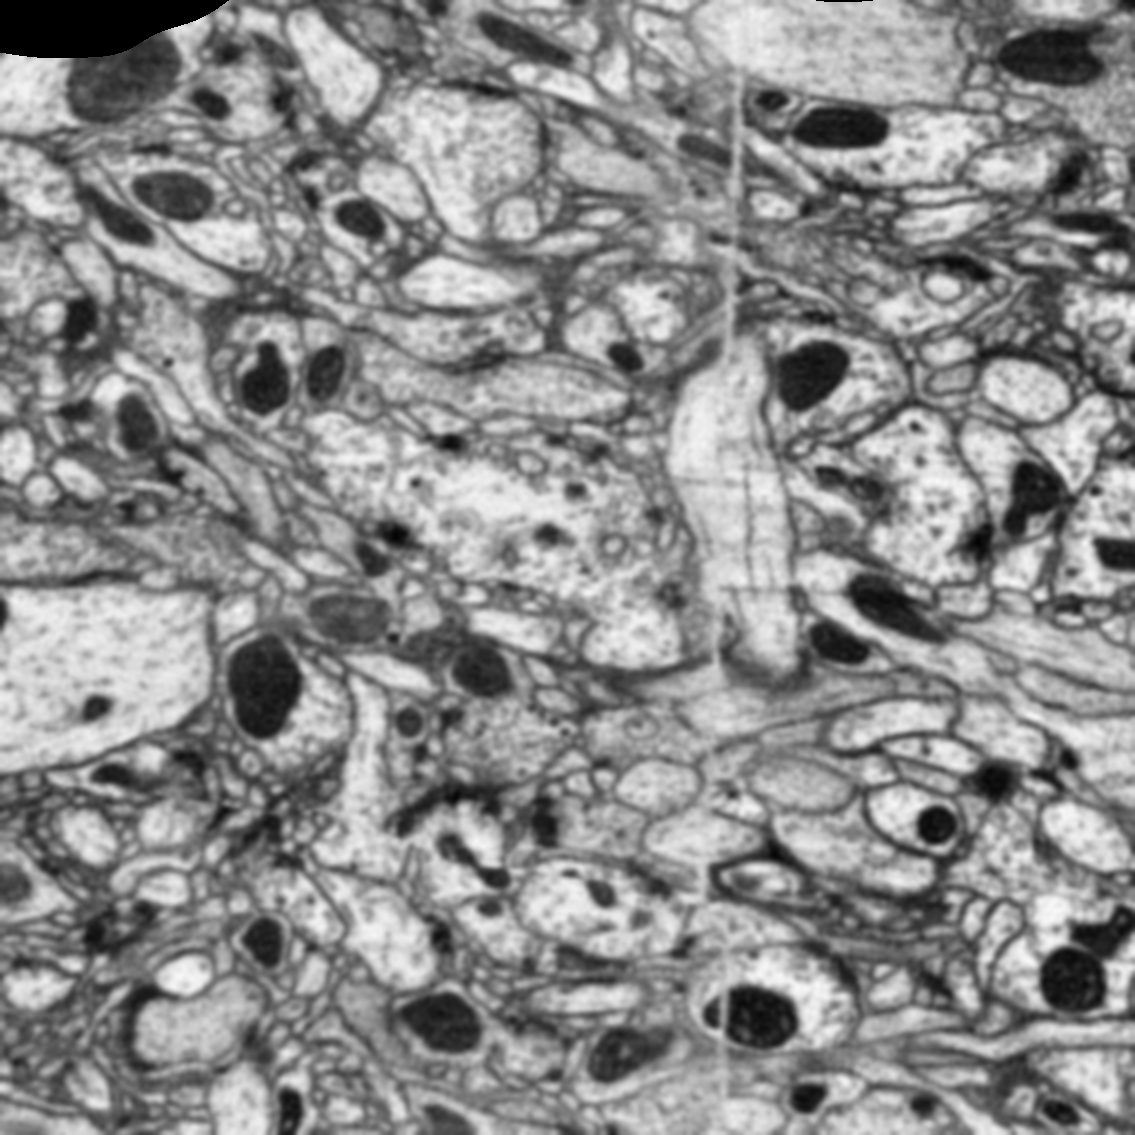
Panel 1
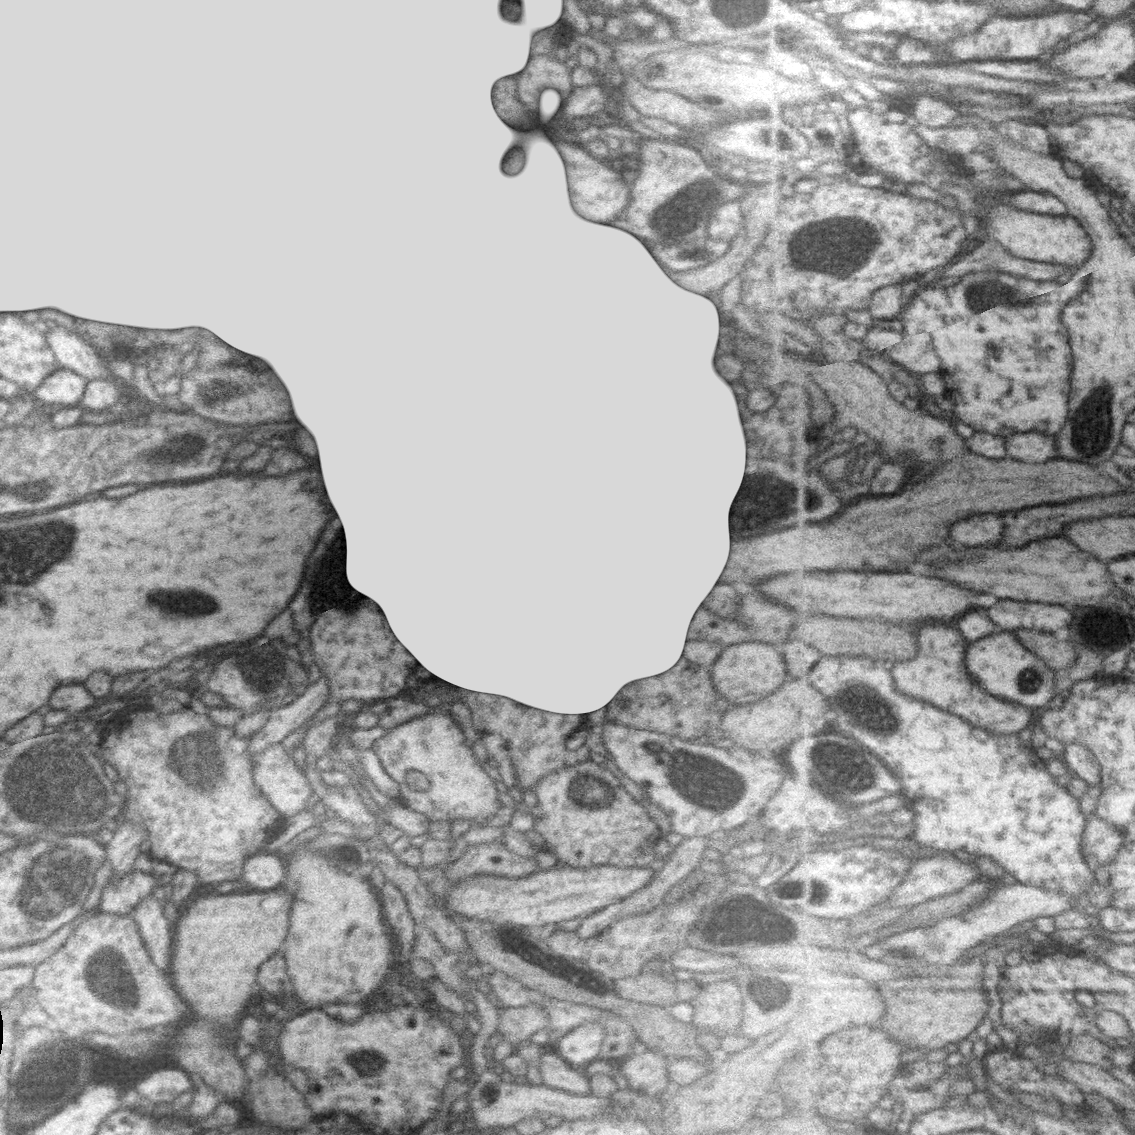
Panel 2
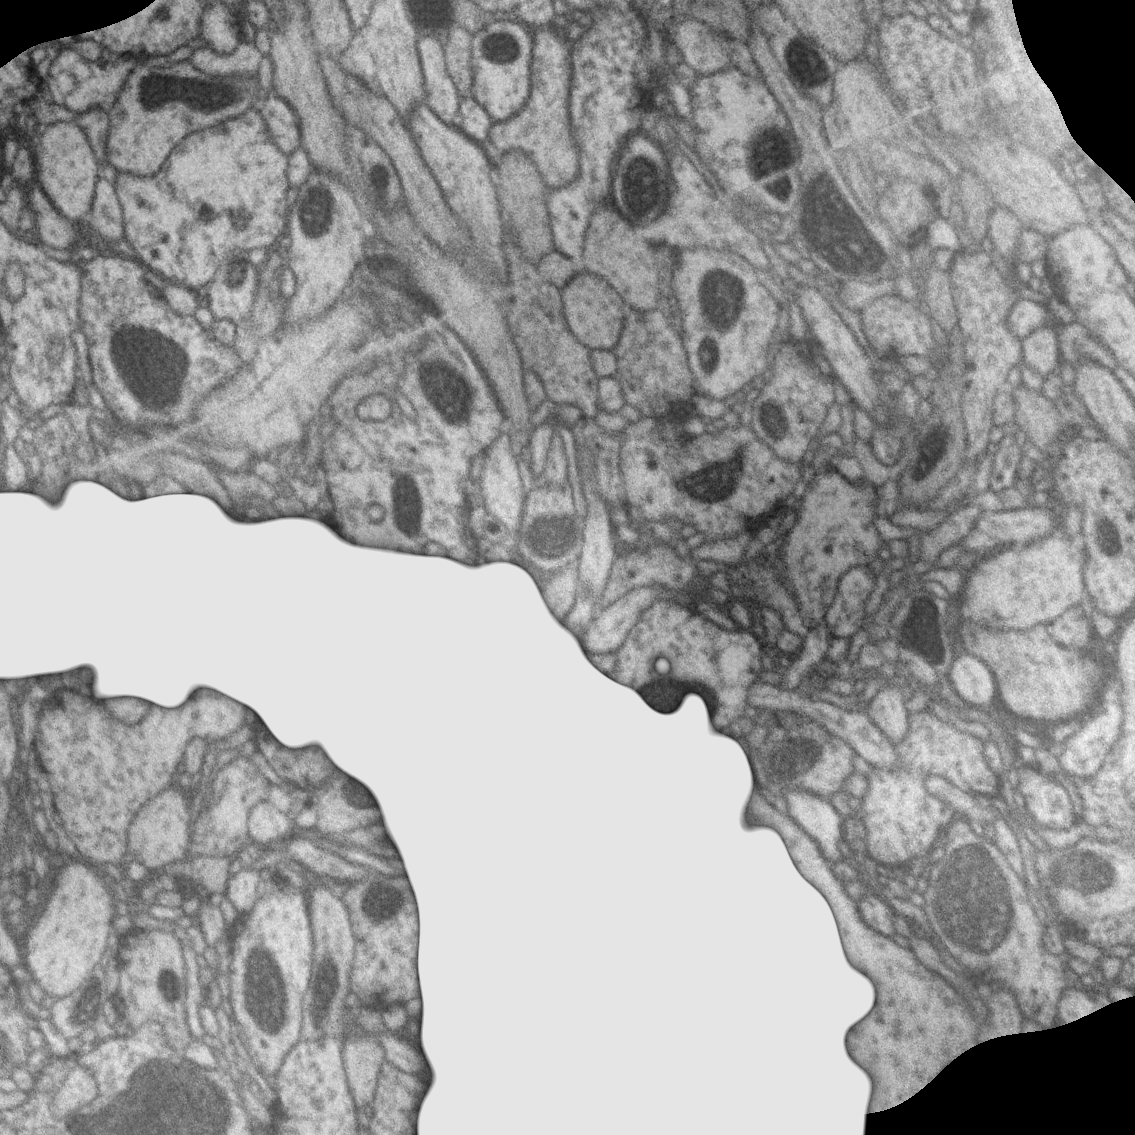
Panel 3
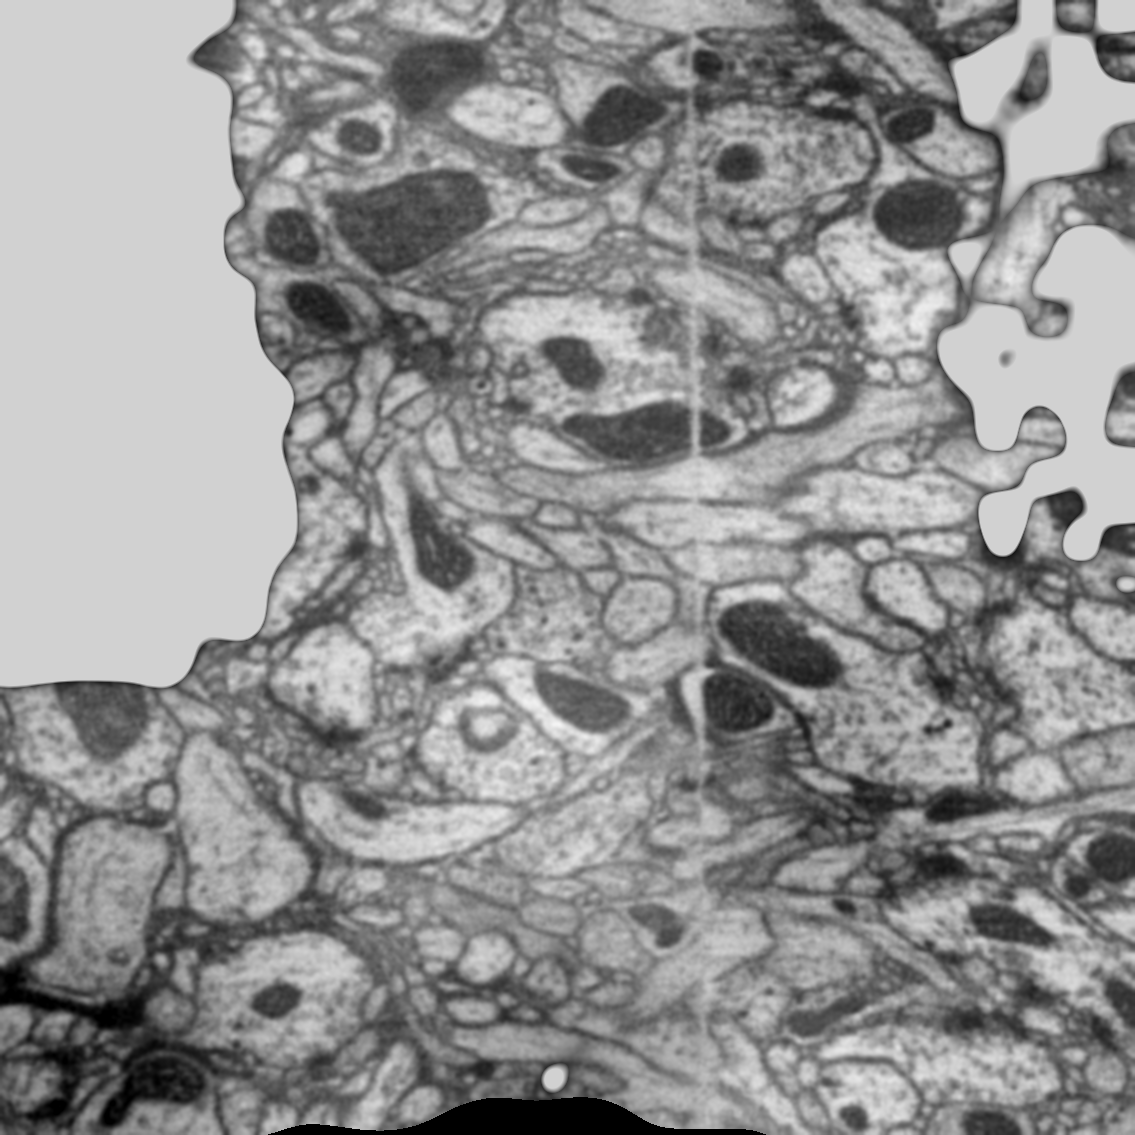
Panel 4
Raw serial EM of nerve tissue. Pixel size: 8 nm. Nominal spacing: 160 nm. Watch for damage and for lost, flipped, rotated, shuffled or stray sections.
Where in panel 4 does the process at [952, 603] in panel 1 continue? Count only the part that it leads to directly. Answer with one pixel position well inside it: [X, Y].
[912, 370]

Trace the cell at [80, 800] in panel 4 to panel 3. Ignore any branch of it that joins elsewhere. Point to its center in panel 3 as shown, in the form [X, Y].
[903, 820]

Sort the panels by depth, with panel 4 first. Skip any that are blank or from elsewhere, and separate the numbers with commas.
4, 2, 3, 1

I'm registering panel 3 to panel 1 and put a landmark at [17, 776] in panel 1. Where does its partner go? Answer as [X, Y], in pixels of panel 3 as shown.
[858, 893]

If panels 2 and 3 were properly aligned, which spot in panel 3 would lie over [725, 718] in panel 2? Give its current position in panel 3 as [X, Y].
[650, 314]

